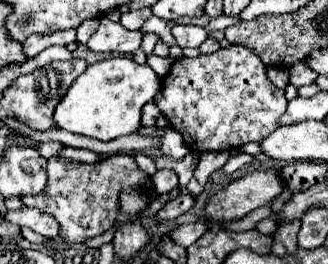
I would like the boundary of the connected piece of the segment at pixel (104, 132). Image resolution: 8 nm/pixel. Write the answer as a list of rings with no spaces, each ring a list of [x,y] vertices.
[[[117,56],[99,60],[71,84],[67,94],[55,108],[55,124],[73,134],[83,134],[97,140],[113,140],[123,134],[133,134],[141,126],[141,108],[161,88],[161,78],[147,66],[139,66],[133,58]]]

